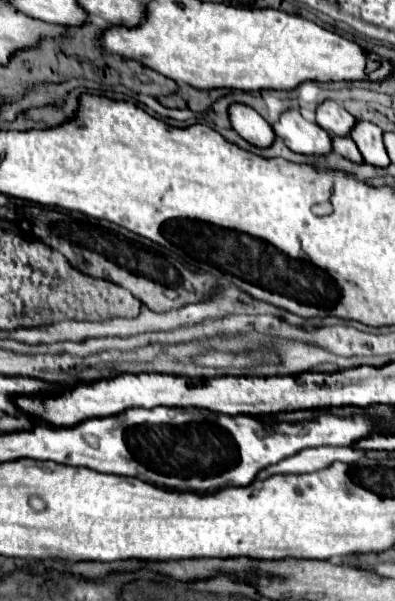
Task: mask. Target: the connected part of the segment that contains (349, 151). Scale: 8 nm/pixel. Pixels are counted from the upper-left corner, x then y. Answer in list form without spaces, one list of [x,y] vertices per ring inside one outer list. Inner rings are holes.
[[[334,137],[332,145],[334,145],[334,151],[338,155],[342,155],[342,157],[354,161],[354,163],[362,163],[364,161],[360,151],[358,151],[358,147],[356,147],[356,143],[350,137]]]

